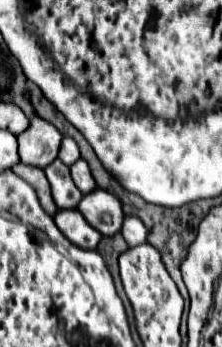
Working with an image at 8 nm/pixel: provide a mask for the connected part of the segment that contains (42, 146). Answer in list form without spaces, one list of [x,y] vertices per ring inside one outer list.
[[[33,117],[29,129],[17,137],[21,163],[45,169],[57,159],[61,139],[61,133],[51,123]]]

